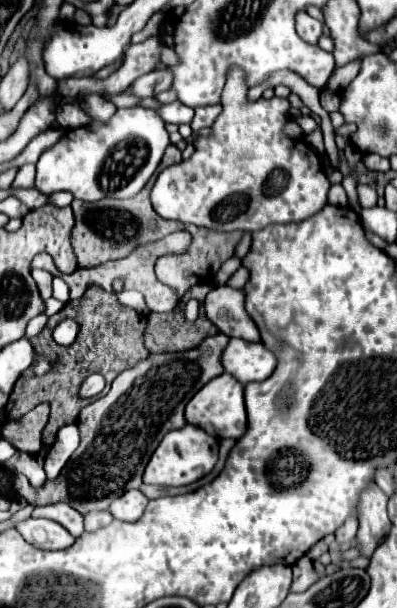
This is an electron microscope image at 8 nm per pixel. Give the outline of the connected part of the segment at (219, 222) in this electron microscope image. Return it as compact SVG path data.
M231 66L227 72L227 84L223 88L221 106L223 112L213 124L213 136L199 138L195 142L195 154L189 160L165 168L157 176L157 182L151 192L151 202L159 216L223 232L255 232L265 228L267 224L301 222L327 204L327 190L331 184L323 174L317 152L303 140L291 140L283 134L283 126L289 114L287 98L259 98L251 102L247 98L243 70Z

